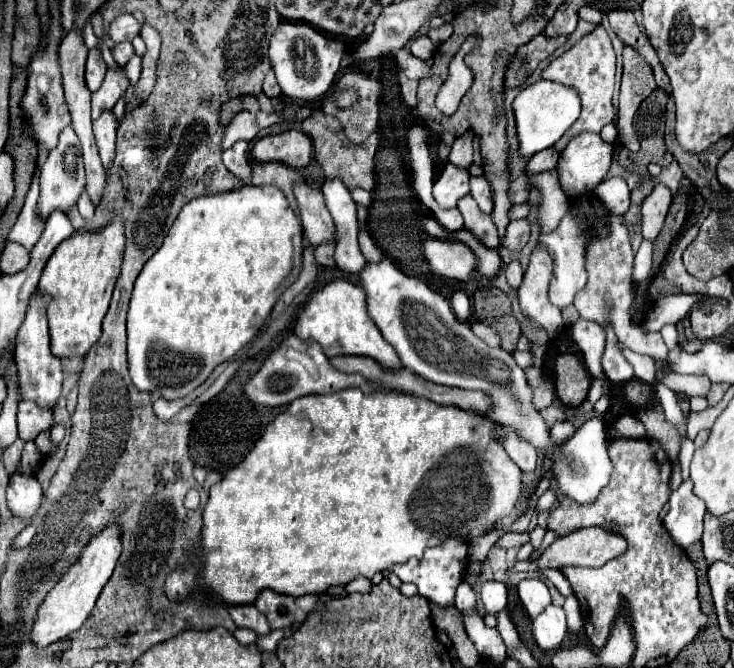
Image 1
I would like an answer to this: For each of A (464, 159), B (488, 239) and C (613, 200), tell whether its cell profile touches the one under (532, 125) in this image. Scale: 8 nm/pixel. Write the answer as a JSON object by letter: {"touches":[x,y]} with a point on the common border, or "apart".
{"A":"apart","B":"apart","C":"apart"}

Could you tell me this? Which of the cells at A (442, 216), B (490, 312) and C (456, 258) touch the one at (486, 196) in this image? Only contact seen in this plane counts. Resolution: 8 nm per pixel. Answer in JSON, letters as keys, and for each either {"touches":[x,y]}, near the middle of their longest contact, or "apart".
{"A":"apart","B":"apart","C":"apart"}

